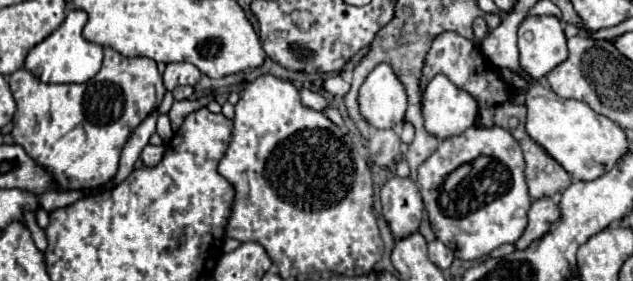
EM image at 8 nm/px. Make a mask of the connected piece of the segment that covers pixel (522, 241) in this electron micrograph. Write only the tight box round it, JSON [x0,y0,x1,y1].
[514,199,560,249]

